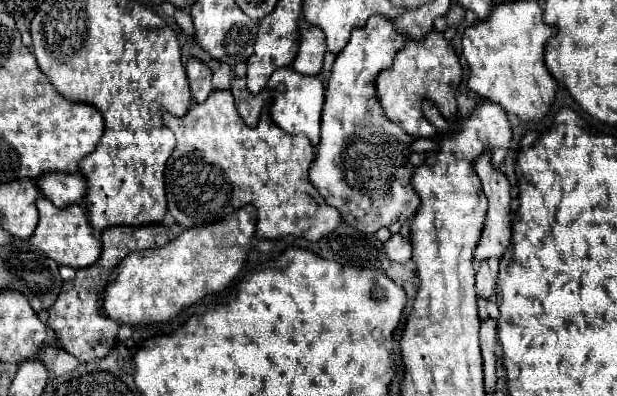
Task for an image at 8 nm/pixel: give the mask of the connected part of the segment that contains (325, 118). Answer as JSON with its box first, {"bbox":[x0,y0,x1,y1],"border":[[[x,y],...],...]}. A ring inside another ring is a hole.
{"bbox":[309,16,419,234],"border":[[[373,16],[367,20],[367,26],[351,32],[351,40],[335,58],[327,82],[321,116],[321,144],[317,146],[309,178],[323,200],[337,208],[349,226],[365,234],[375,234],[379,228],[393,222],[405,222],[419,208],[419,196],[409,186],[413,174],[409,142],[413,138],[385,118],[373,86],[375,76],[381,70],[391,68],[395,54],[405,42],[407,36],[395,32],[393,20]],[[375,120],[381,120],[383,124],[371,126]]]}

